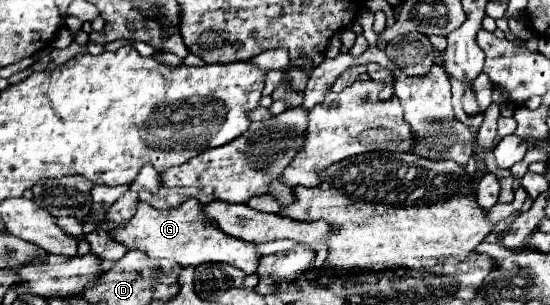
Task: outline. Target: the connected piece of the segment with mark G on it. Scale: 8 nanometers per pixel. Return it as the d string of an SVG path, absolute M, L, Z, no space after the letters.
M188 199L176 209L156 209L140 201L134 217L110 229L108 235L114 243L122 243L128 251L142 251L152 259L174 259L180 263L180 267L198 267L202 263L222 261L250 275L254 273L260 257L252 243L228 237L222 231L214 229L214 225L206 225L206 221L202 221L202 205L196 199Z

